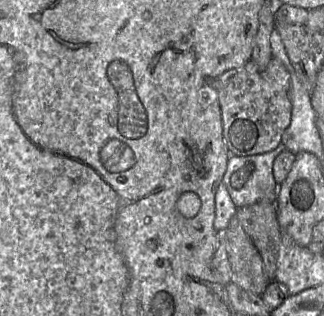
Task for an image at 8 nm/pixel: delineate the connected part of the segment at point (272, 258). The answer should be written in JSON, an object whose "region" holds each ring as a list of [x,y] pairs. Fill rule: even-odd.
{"region":[[[259,201],[237,208],[236,217],[258,249],[267,277],[270,281],[275,281],[282,241],[282,231],[277,220],[276,201]]]}

